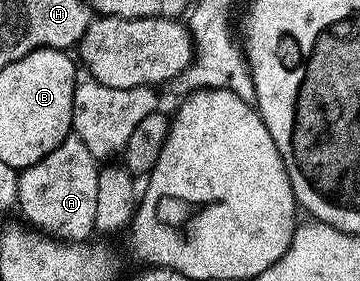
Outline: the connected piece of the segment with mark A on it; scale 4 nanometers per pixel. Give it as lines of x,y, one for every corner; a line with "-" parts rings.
70,135
37,164
18,174
17,207
32,228
61,241
86,242
94,232
99,165
82,139

